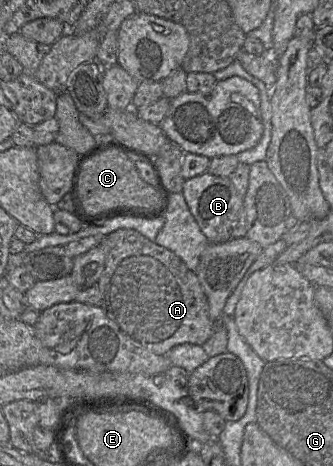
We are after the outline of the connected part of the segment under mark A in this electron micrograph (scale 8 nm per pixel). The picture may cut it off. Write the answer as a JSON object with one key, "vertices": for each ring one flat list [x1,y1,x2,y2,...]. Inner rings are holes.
{"vertices":[[133,229,116,230,109,235,100,238,98,244,102,246,102,249,105,253,105,266,95,286,99,289,104,298,104,312,106,313,107,317,119,327,123,334,157,355,165,355,174,346,180,344,189,343,202,346,204,343,206,343,206,341,215,331,215,322,210,319,206,295,204,294,196,273,191,271,176,254,156,244,155,242,150,241,141,233]]}

